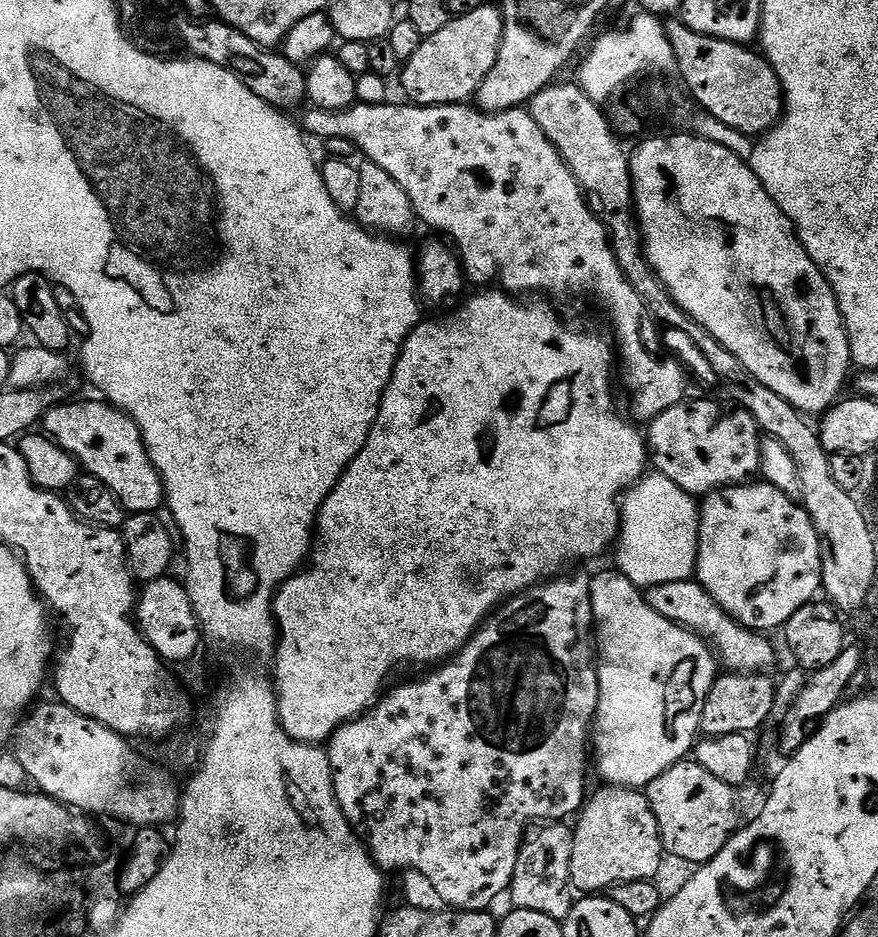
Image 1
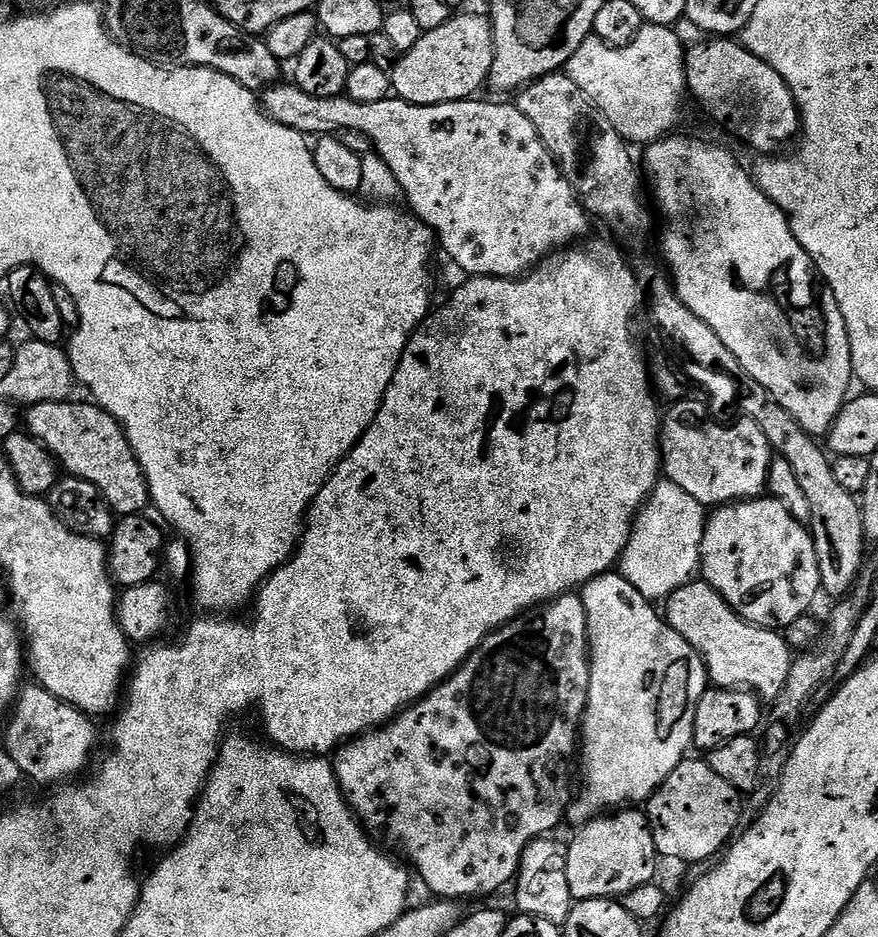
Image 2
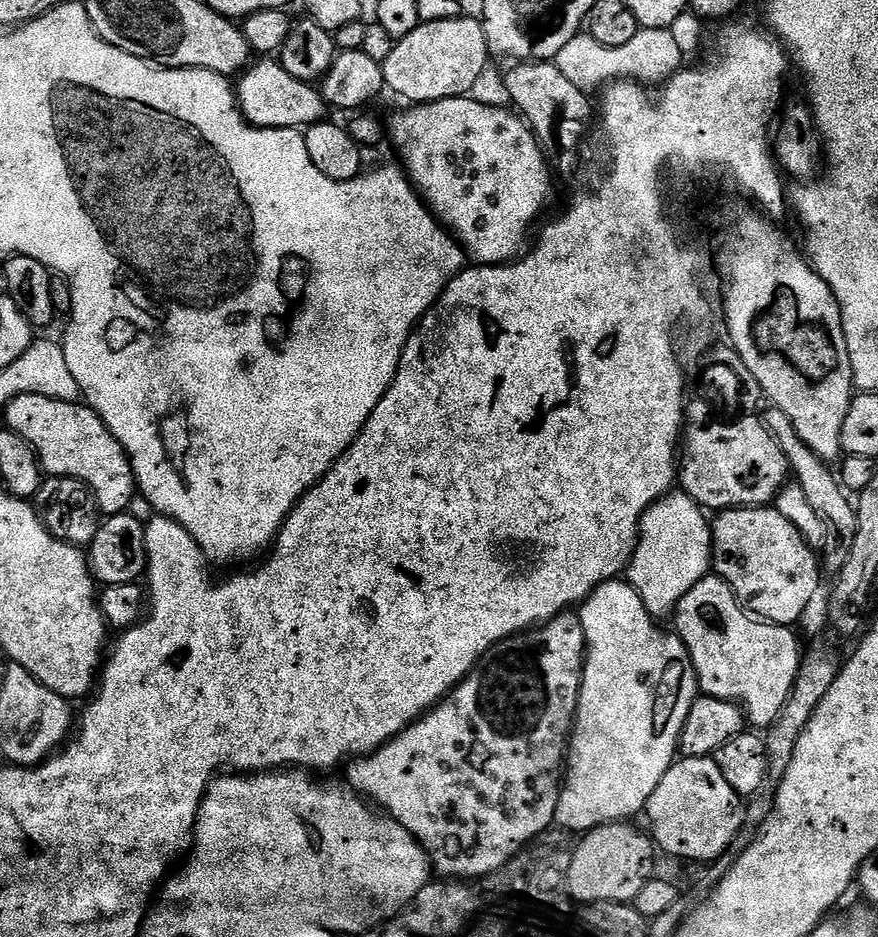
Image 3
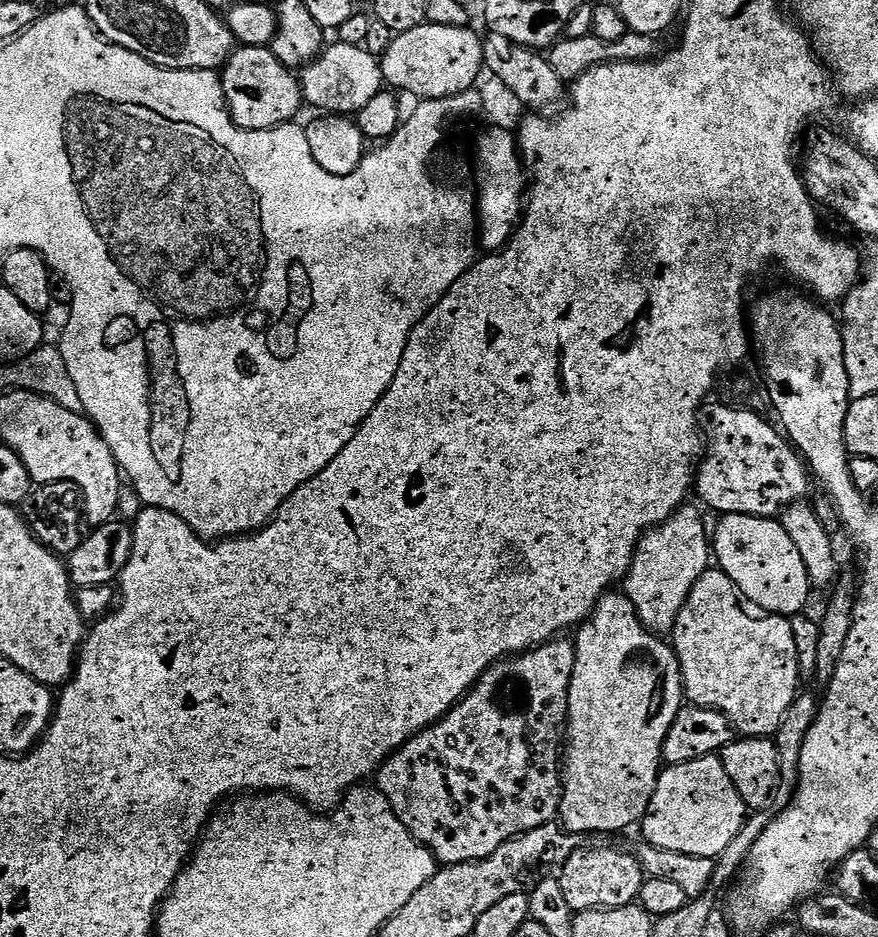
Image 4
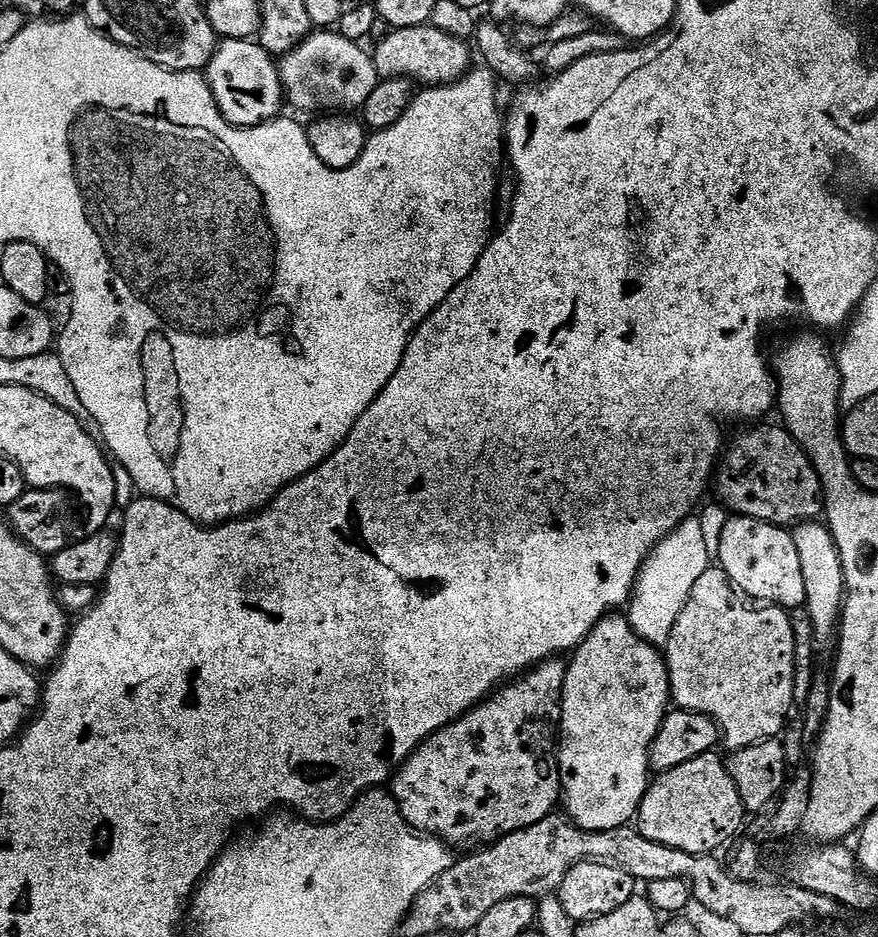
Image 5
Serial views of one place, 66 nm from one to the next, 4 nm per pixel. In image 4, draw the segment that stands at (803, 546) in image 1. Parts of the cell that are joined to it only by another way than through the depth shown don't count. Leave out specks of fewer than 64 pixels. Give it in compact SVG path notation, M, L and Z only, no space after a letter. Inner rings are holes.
M724 514L717 520L720 521L716 528L714 524L710 548L720 571L732 579L737 592L749 605L760 607L757 609L761 613L796 618L808 604L810 585L802 554L798 554L794 541L790 539L790 534L786 534L779 519Z

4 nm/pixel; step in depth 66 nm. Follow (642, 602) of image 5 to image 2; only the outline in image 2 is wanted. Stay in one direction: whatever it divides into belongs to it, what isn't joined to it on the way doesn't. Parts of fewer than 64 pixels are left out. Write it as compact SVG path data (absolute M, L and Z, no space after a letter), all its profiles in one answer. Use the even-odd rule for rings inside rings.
M659 481L633 521L631 538L620 556L620 574L647 600L666 600L674 590L691 584L700 572L705 523L705 505L676 483Z

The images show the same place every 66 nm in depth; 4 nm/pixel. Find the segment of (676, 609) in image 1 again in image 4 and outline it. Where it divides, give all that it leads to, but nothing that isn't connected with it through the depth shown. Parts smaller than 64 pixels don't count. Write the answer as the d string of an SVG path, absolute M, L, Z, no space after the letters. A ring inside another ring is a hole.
M709 567L700 575L698 582L694 582L678 614L676 625L672 627L670 643L676 649L682 670L685 697L695 707L713 708L726 714L729 724L741 737L772 738L798 695L800 652L796 649L796 632L789 617L771 614L751 616L747 610L732 579L719 567Z

